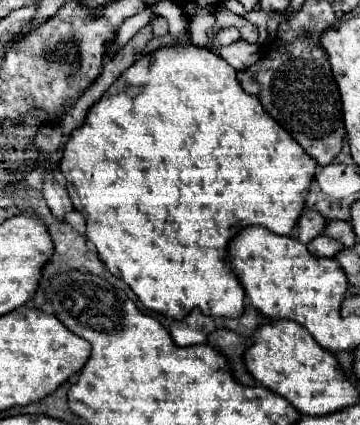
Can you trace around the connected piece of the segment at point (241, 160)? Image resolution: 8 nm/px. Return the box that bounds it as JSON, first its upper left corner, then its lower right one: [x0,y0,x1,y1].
[61,19,317,319]

